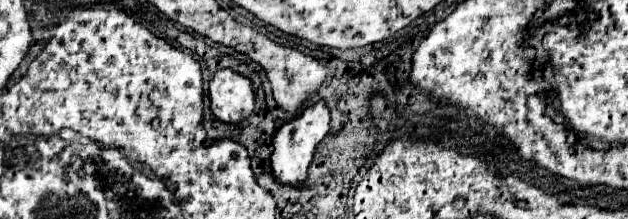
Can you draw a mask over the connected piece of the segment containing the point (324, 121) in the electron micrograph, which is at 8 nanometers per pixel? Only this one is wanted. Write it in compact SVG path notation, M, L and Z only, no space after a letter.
M321 100L309 108L305 108L297 118L291 122L285 122L273 136L273 152L271 152L271 166L279 182L299 186L307 180L307 170L313 160L315 146L329 134L331 130L331 116L327 104Z

